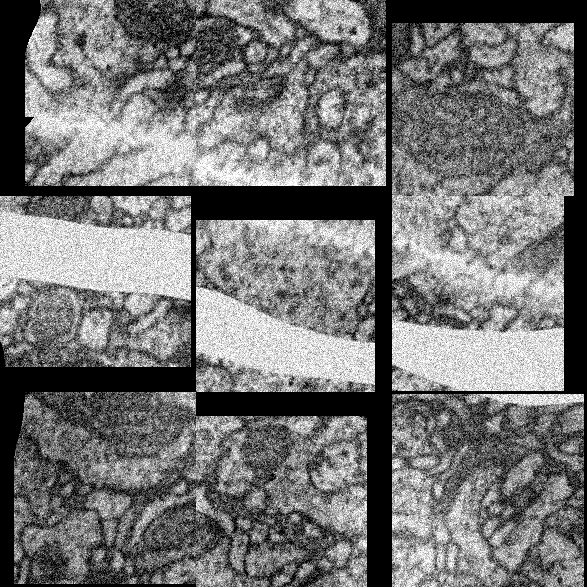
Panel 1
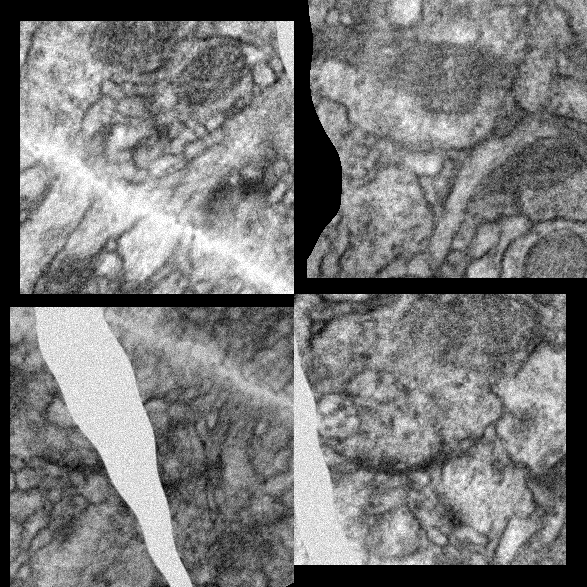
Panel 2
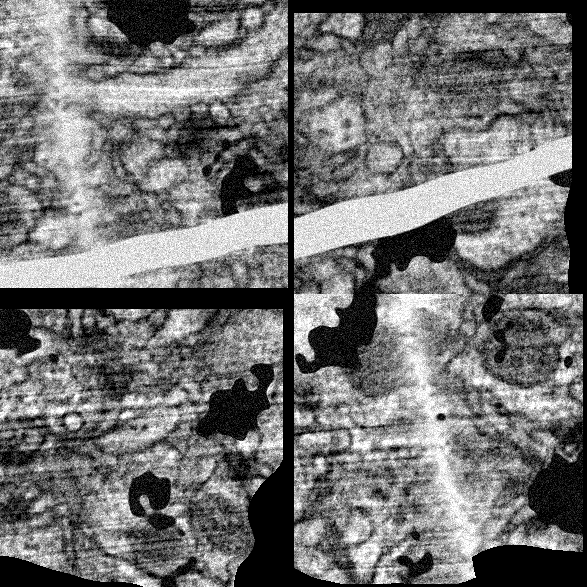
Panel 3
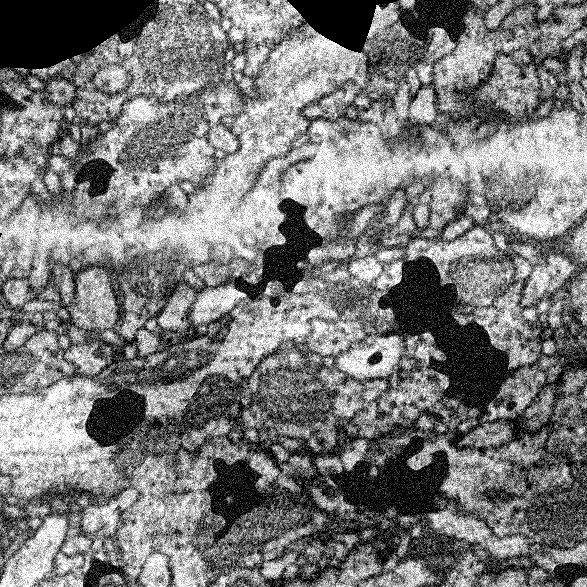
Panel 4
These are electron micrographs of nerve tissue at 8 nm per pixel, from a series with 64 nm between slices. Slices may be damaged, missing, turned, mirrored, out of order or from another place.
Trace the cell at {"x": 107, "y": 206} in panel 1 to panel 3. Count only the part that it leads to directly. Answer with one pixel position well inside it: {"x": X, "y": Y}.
{"x": 48, "y": 154}

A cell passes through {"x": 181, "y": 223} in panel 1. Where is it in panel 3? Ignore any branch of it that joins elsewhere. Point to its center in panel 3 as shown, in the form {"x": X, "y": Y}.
{"x": 170, "y": 172}

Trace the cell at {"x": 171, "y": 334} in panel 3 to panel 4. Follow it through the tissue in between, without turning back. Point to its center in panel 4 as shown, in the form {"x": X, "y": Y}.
{"x": 556, "y": 272}

